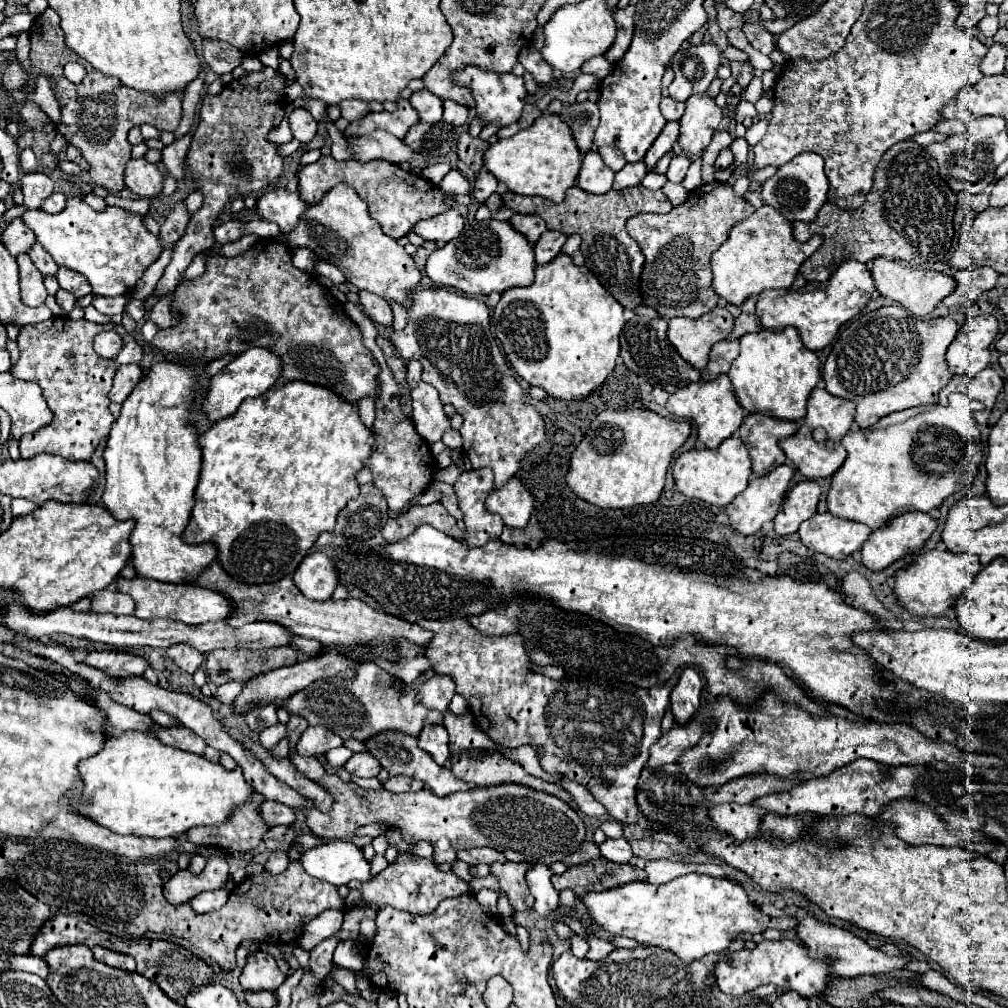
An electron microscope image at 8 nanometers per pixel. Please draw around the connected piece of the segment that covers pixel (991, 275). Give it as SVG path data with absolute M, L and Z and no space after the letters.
M974 269L974 271L954 271L952 277L956 279L956 289L942 301L946 307L976 301L984 291L996 285L998 273L994 269Z

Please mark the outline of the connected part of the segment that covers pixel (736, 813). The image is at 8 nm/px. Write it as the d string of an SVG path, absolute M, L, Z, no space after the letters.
M710 805L710 817L716 829L730 833L738 843L754 837L758 833L758 823L766 811L756 805Z

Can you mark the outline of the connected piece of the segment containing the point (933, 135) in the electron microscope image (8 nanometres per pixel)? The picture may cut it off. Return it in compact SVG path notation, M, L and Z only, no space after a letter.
M924 131L924 133L918 133L918 135L914 135L912 139L914 139L918 145L926 147L926 145L930 145L930 143L938 143L938 141L944 141L946 137L944 137L944 135L940 135L940 133L936 133L936 131Z

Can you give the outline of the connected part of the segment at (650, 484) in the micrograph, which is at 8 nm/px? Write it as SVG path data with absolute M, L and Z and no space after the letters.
M606 409L596 415L584 439L574 449L570 457L570 471L566 475L566 483L580 499L598 505L602 509L622 509L622 507L654 503L658 501L664 489L666 469L672 461L672 455L688 439L688 435L690 435L688 421L668 419L648 409L622 409L622 411Z

